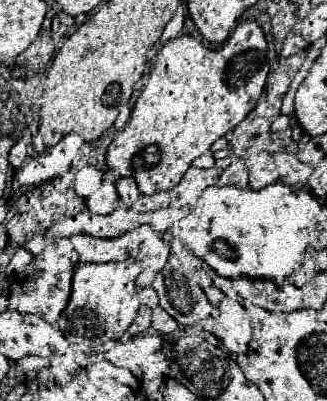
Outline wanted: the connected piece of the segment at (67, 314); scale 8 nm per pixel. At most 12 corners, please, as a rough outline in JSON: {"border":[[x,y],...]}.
{"border":[[82,263],[62,333],[100,347],[138,317],[142,263]]}

